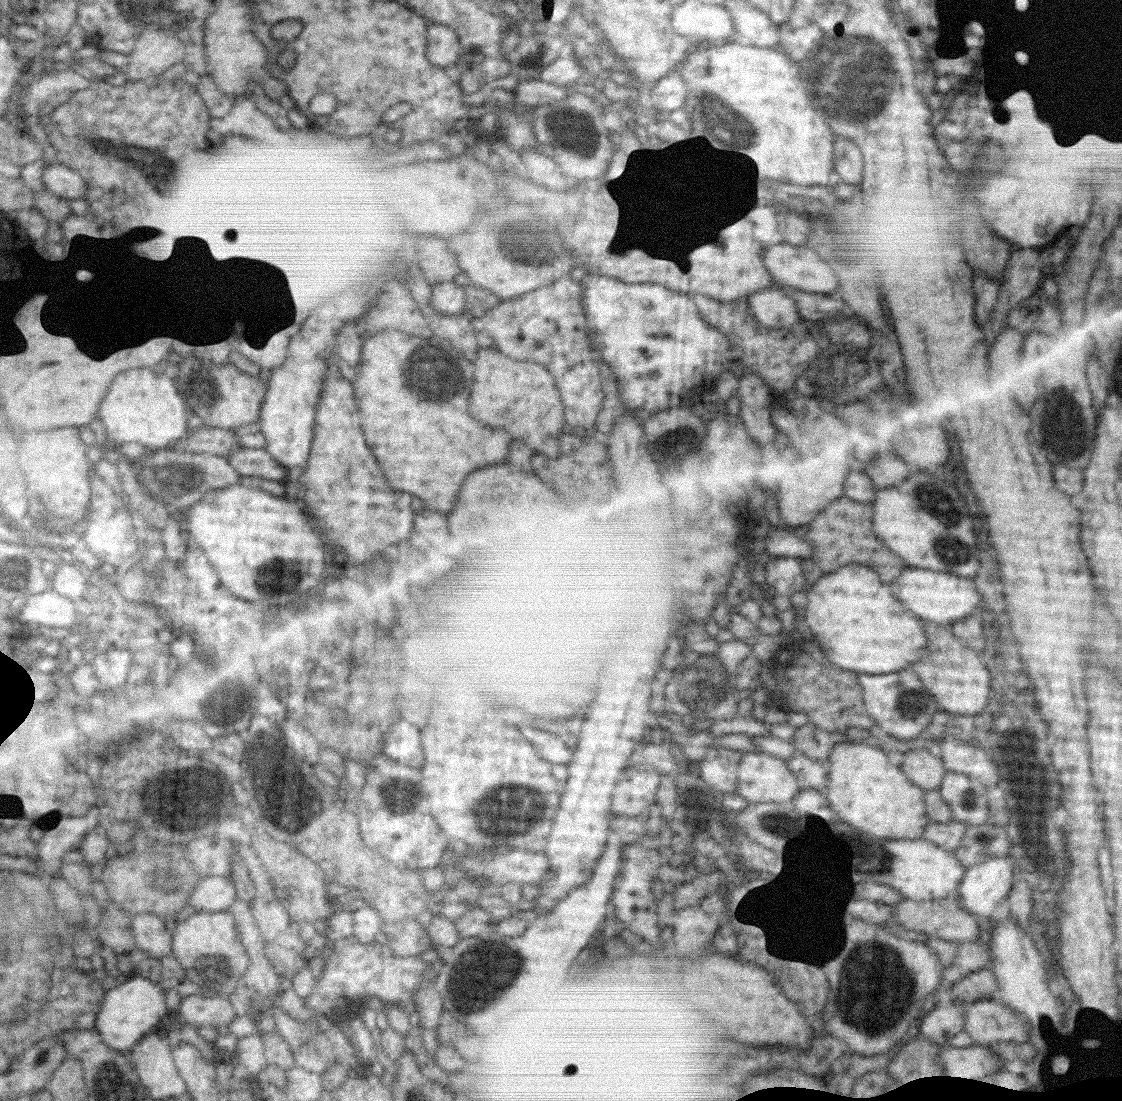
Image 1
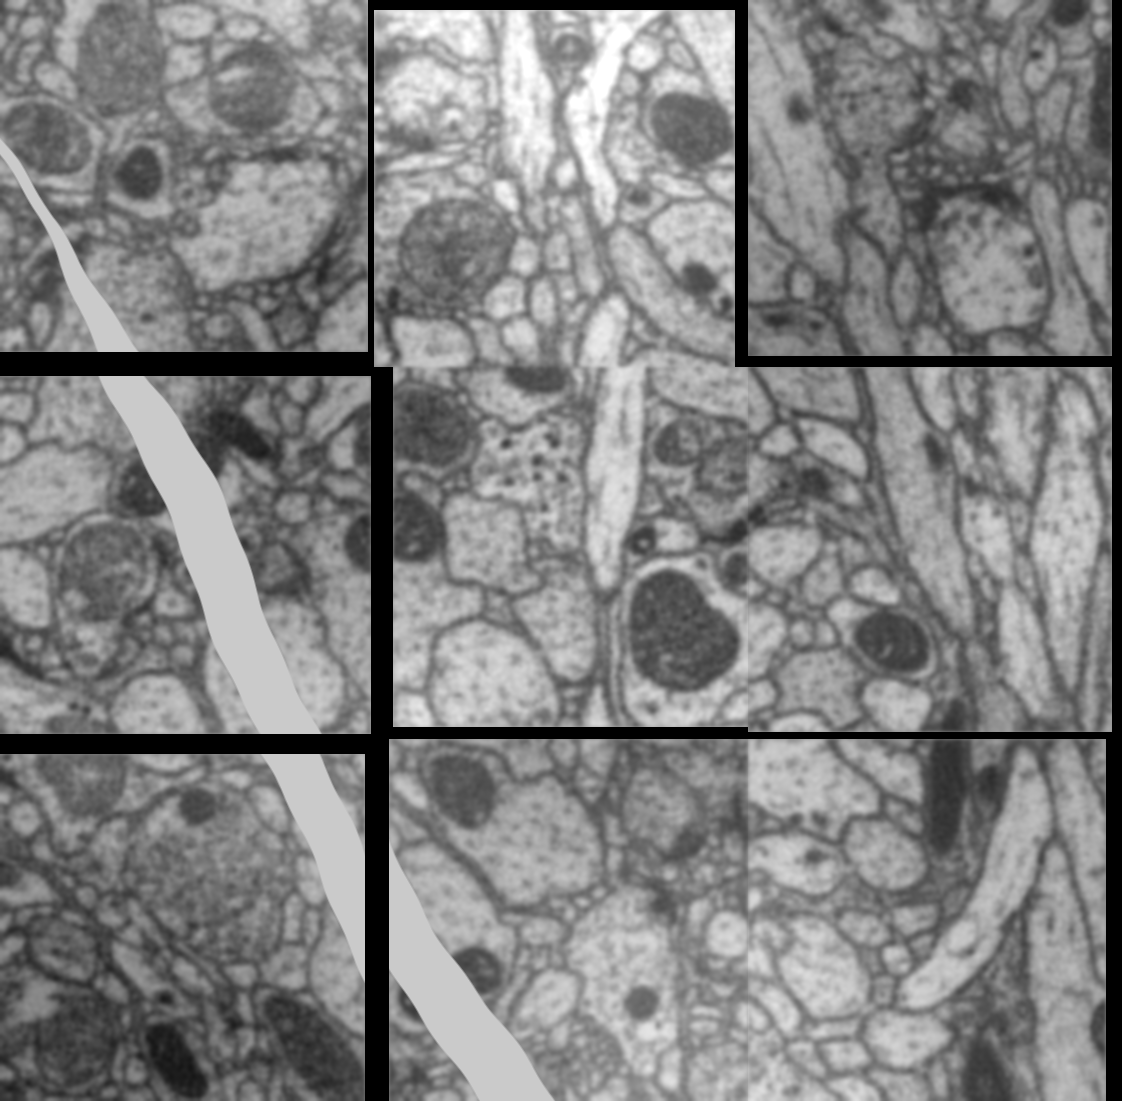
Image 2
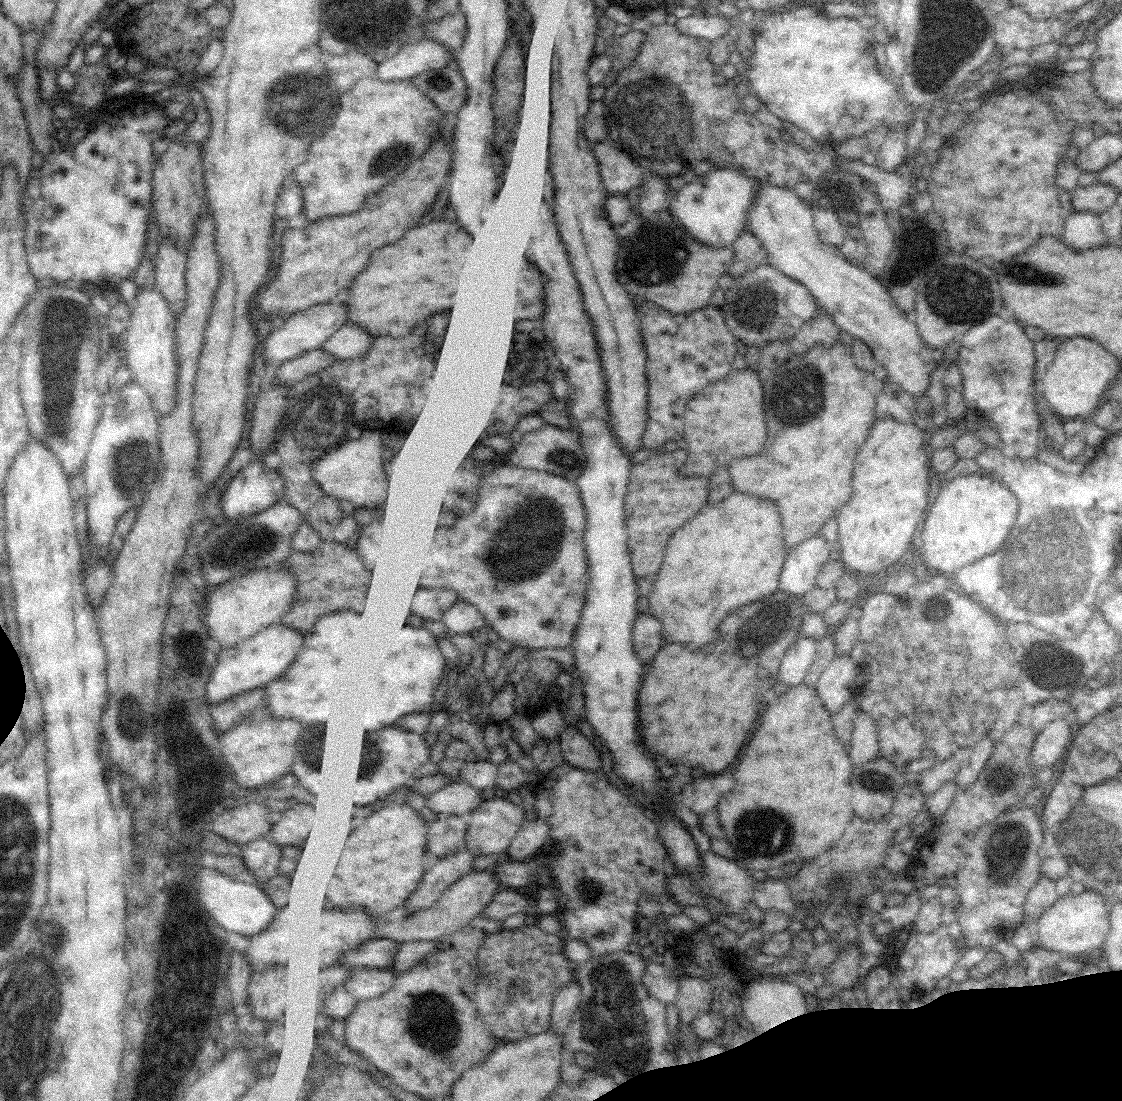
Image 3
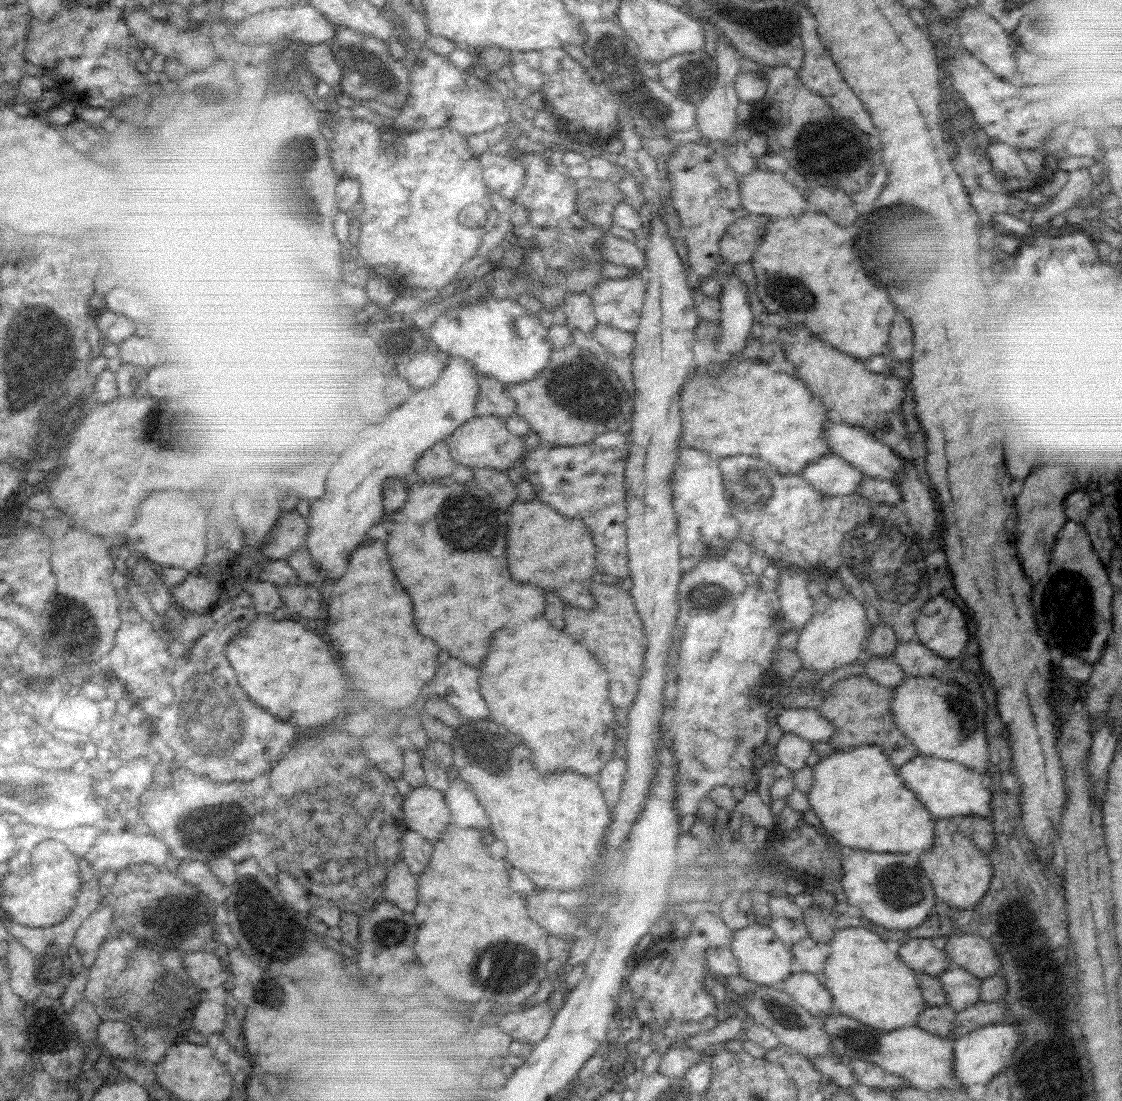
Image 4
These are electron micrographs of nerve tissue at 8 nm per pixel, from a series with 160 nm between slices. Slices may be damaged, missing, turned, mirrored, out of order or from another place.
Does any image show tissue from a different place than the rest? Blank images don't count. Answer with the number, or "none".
none

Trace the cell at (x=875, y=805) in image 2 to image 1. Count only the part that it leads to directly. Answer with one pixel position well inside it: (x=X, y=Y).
(x=858, y=625)

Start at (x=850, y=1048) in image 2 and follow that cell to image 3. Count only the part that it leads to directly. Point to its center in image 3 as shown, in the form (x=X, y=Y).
(x=374, y=953)

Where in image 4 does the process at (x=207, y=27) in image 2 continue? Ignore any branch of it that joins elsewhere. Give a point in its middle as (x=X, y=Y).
(x=299, y=21)

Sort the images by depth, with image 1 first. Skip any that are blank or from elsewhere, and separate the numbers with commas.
1, 4, 3, 2

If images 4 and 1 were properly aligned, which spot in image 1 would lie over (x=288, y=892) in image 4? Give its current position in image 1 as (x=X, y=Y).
(x=304, y=758)

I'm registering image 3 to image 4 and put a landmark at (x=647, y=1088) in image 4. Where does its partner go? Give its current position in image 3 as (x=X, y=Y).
(x=638, y=950)

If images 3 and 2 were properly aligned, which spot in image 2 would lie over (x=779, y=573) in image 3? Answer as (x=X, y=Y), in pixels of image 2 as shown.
(x=425, y=695)

